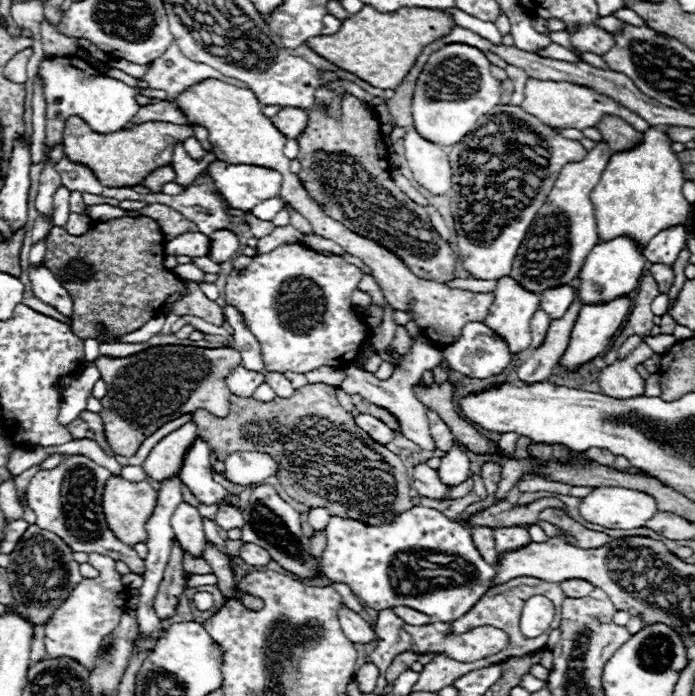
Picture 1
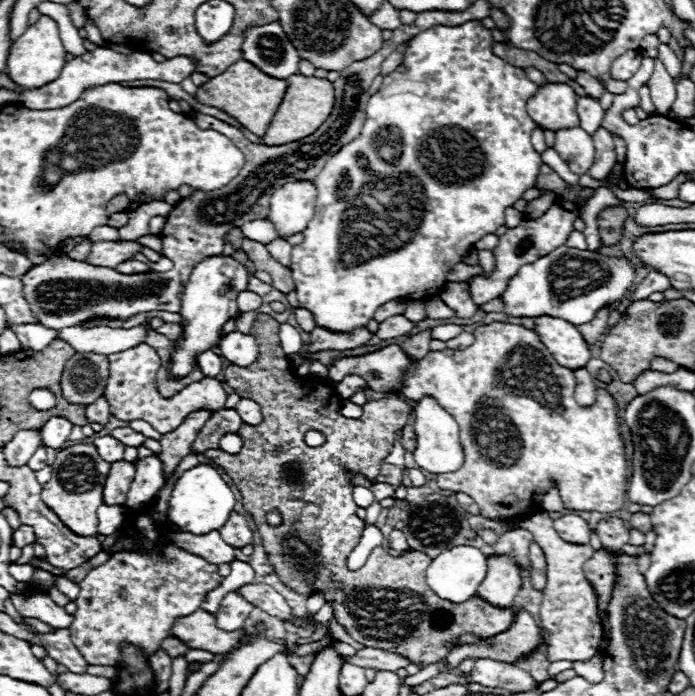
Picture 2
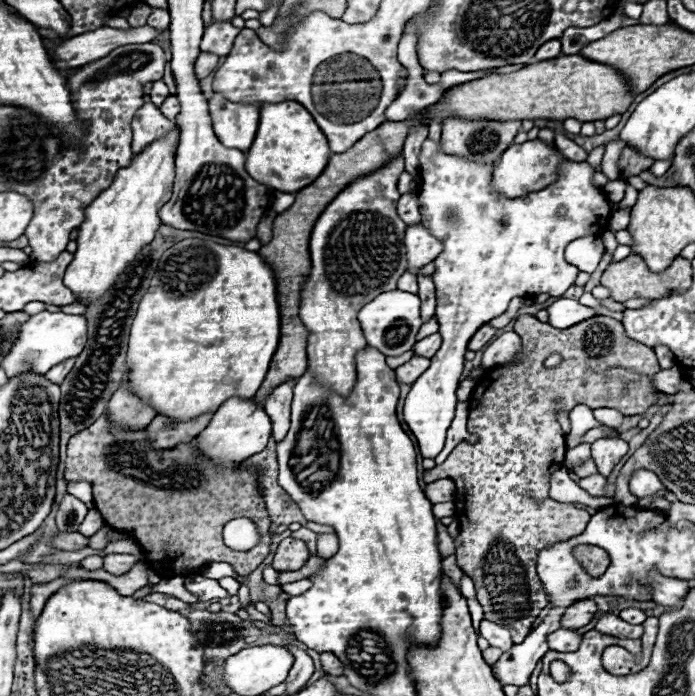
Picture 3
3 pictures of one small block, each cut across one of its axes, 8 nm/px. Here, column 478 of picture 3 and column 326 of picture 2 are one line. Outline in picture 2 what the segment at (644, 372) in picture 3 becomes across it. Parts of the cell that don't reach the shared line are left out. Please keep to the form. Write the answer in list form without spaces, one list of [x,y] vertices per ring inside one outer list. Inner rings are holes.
[[[258,314],[250,330],[250,334],[256,336],[260,344],[260,356],[256,358],[256,364],[252,364],[252,368],[228,366],[224,370],[226,382],[234,388],[236,394],[240,394],[242,398],[252,398],[262,406],[262,414],[264,414],[262,424],[240,426],[238,434],[244,440],[244,448],[240,450],[240,454],[232,456],[222,450],[206,450],[204,456],[210,458],[214,464],[218,464],[234,480],[236,488],[242,494],[242,504],[246,512],[254,518],[258,526],[262,546],[280,582],[304,596],[322,594],[324,600],[332,604],[334,618],[338,620],[338,624],[342,624],[350,632],[350,636],[360,644],[368,644],[372,648],[384,648],[386,652],[396,652],[400,656],[412,658],[412,662],[416,664],[432,664],[432,656],[444,656],[444,652],[448,652],[446,642],[450,642],[452,638],[464,632],[492,636],[508,630],[516,620],[514,608],[496,608],[480,596],[472,596],[472,600],[466,600],[464,604],[452,604],[436,596],[426,584],[426,568],[430,566],[432,560],[422,552],[412,552],[406,556],[392,558],[386,548],[374,548],[370,558],[360,570],[348,568],[346,564],[348,554],[358,544],[360,530],[364,526],[364,520],[356,516],[358,506],[352,502],[350,474],[360,472],[362,476],[368,476],[368,480],[374,480],[380,474],[382,460],[390,454],[396,442],[396,432],[402,430],[404,426],[406,428],[402,430],[402,446],[408,452],[414,452],[416,434],[412,422],[408,422],[410,406],[404,402],[404,398],[396,394],[386,394],[382,400],[367,402],[363,406],[363,415],[358,420],[342,416],[340,412],[342,398],[334,390],[334,386],[328,384],[326,378],[298,378],[296,370],[292,372],[290,360],[284,354],[278,340],[278,326],[280,324],[268,314]],[[308,430],[322,432],[326,436],[326,442],[316,448],[308,446],[304,442],[304,434]],[[272,510],[280,512],[282,516],[280,526],[270,526],[266,522],[266,514]]]

